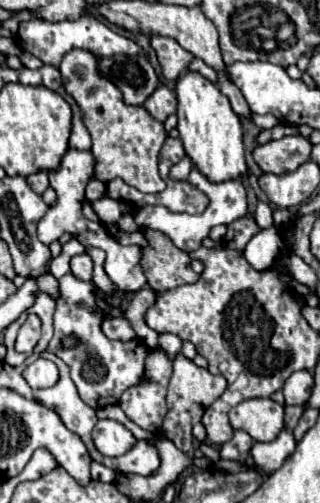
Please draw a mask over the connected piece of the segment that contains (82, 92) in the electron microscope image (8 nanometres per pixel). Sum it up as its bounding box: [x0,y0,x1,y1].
[60,50,166,192]

